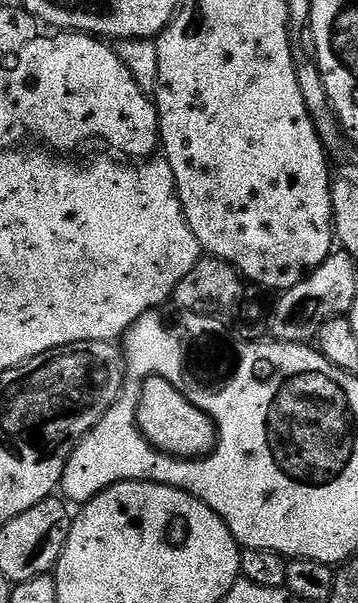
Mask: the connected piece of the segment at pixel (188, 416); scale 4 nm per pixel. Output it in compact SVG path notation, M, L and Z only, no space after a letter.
M148 377L147 380L141 382L139 411L136 413L136 422L147 441L161 453L181 459L198 459L210 453L216 444L216 425L180 391L177 386L172 385L168 380L161 377Z

